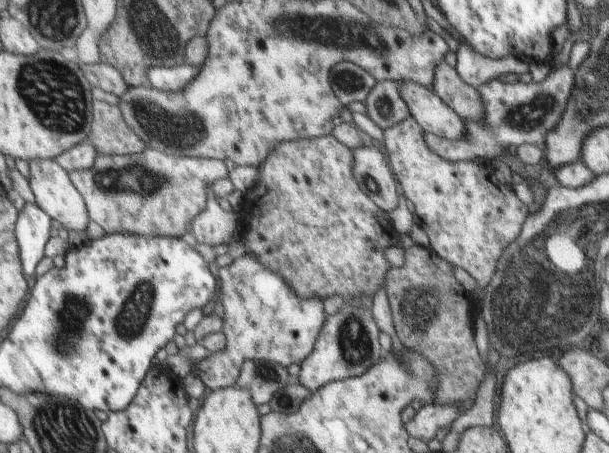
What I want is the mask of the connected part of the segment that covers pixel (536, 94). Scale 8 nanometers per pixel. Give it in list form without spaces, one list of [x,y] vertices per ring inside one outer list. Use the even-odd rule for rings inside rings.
[[[564,65],[551,68],[540,82],[501,82],[499,79],[483,82],[476,88],[483,108],[481,123],[465,119],[465,133],[459,139],[447,139],[425,132],[425,142],[435,153],[451,161],[473,161],[476,158],[493,160],[509,155],[514,148],[523,144],[543,147],[546,135],[558,124],[573,94],[576,72]]]

